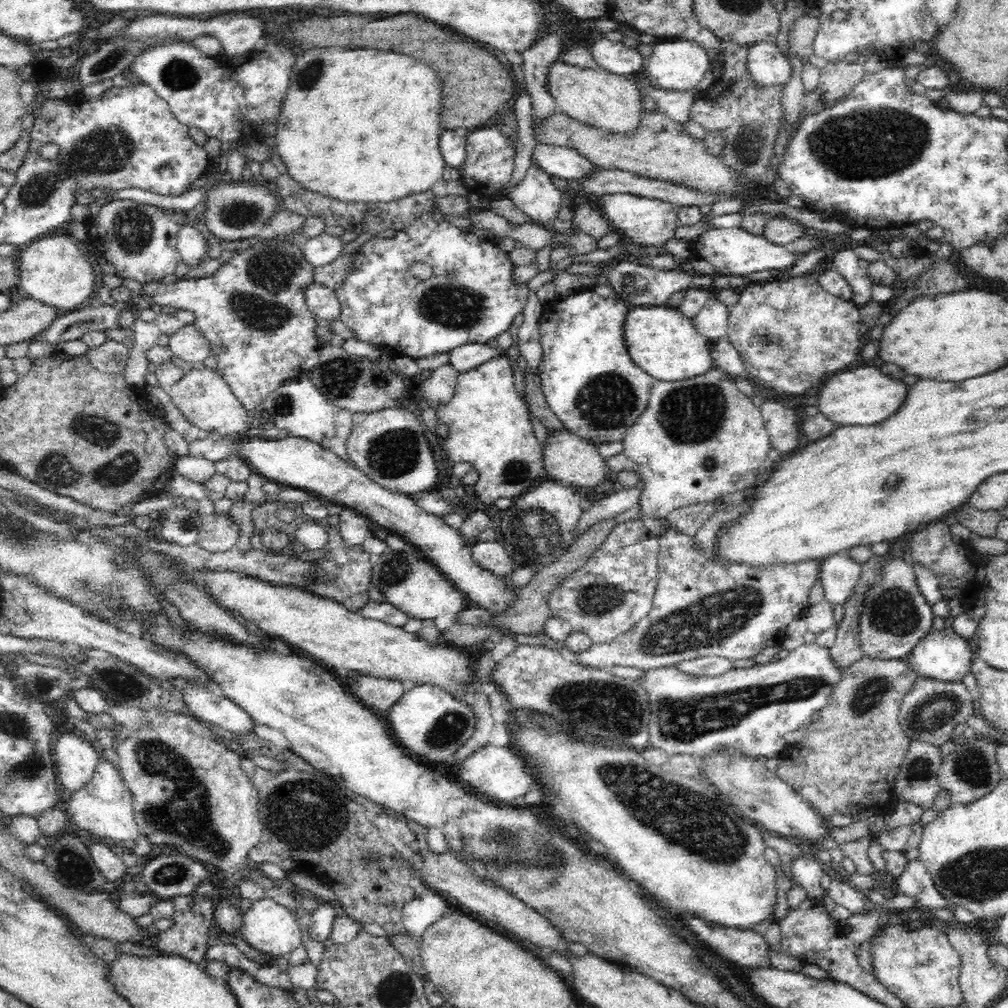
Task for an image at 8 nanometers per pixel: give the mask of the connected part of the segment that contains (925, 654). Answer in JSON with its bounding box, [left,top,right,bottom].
[905,628,972,683]

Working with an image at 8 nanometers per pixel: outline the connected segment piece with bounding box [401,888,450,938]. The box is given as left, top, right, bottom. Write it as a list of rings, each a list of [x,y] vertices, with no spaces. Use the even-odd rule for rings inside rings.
[[[428,888],[428,891],[414,896],[402,906],[402,922],[412,937],[420,937],[425,928],[434,924],[449,909],[446,898],[437,890]]]

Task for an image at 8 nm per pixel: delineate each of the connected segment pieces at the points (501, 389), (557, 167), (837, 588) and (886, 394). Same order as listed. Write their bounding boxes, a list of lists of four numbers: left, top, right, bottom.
[[436,352,544,505],[532,143,600,182],[819,553,862,605],[817,366,908,426]]

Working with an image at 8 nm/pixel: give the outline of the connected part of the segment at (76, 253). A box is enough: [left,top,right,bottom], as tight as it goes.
[17,234,96,314]

